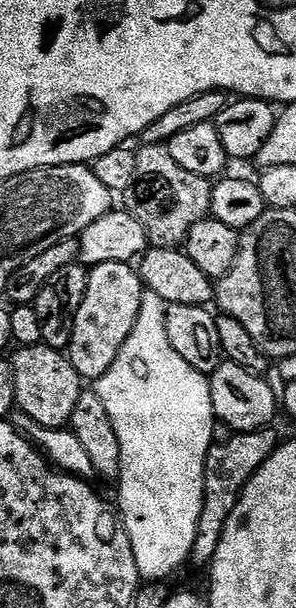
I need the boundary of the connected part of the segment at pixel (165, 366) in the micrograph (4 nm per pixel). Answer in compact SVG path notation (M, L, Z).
M145 291L141 294L141 306L139 307L139 319L135 319L135 327L131 327L131 335L127 335L127 343L123 343L123 351L119 351L119 355L115 355L115 363L111 363L111 367L105 372L95 383L95 391L99 395L99 399L103 399L103 407L107 407L107 415L111 415L111 423L115 427L115 435L119 435L119 447L121 448L121 476L119 478L119 486L121 485L121 509L119 505L119 516L122 525L125 526L125 533L131 539L131 547L135 551L135 567L139 567L139 575L142 582L145 583L165 583L168 577L173 577L186 564L190 564L193 556L193 548L195 547L195 539L197 538L197 528L199 527L199 515L203 511L203 499L205 498L205 460L209 454L209 448L215 443L213 437L213 425L215 426L215 418L213 408L211 407L211 387L209 386L209 377L206 374L195 371L195 367L191 367L191 363L187 363L187 359L179 356L179 351L175 351L175 347L171 347L171 339L167 339L167 315L165 314L167 304L159 295Z

